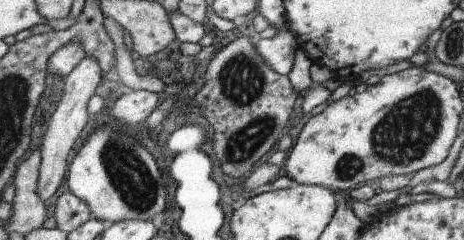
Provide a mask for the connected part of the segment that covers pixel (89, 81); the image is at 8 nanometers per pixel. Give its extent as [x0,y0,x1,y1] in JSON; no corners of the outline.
[37,55,104,200]

